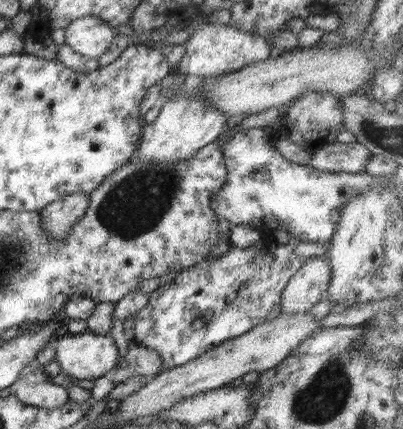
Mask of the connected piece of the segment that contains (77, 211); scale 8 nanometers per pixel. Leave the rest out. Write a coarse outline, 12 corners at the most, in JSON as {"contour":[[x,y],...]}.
{"contour":[[89,194],[61,197],[40,210],[43,229],[60,241],[85,215]]}

